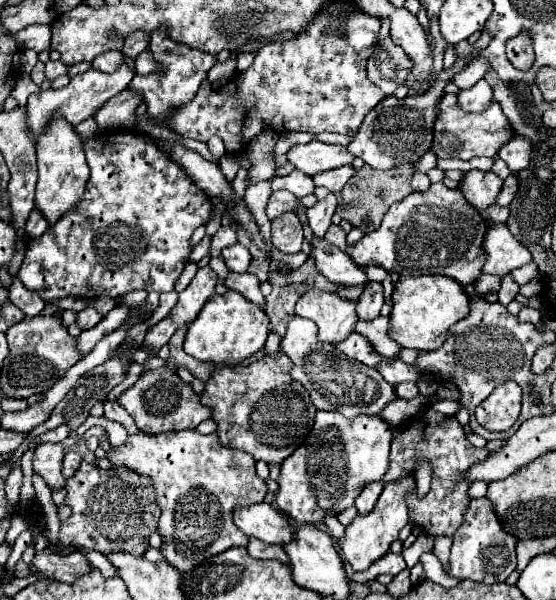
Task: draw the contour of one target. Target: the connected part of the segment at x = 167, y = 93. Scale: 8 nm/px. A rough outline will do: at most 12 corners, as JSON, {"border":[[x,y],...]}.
{"border":[[151,34],[159,70],[135,76],[147,114],[163,122],[197,94],[217,56]]}

